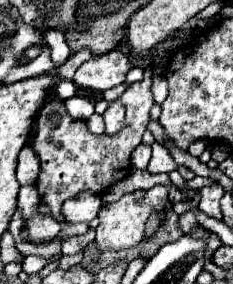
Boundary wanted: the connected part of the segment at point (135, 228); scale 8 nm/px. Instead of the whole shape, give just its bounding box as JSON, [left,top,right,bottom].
[95,185,167,253]

